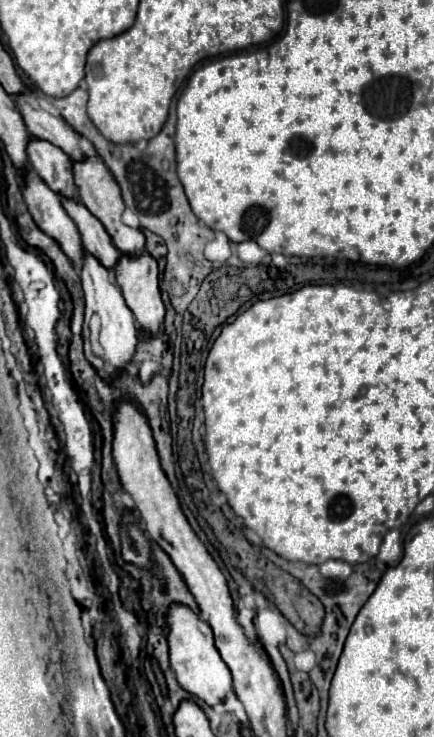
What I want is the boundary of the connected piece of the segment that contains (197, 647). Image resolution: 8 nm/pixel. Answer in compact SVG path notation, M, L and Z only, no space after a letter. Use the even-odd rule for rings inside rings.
M174 603L170 607L168 625L170 625L168 635L170 665L180 687L190 695L202 699L210 707L224 703L228 691L232 691L232 677L224 661L220 661L220 653L216 653L216 647L212 645L212 629L208 629L208 623L200 621L186 605Z

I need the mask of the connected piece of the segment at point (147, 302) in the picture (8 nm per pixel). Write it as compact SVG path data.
M144 253L144 257L136 257L136 261L132 261L132 257L120 257L120 261L116 265L116 283L122 289L124 301L126 301L128 309L134 313L140 331L144 335L158 335L162 325L164 325L166 309L164 309L164 303L160 299L156 261L148 253Z

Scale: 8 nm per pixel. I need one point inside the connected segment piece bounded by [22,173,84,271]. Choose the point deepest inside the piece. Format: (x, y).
(49, 215)

